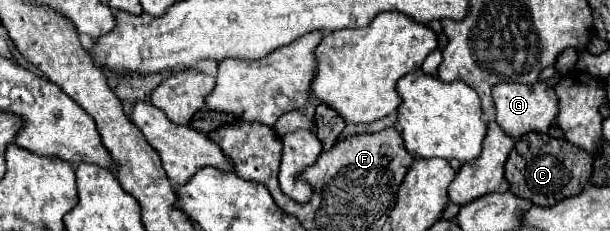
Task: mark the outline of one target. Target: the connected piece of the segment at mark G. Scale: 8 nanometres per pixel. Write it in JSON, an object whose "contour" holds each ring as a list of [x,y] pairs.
{"contour":[[[544,81],[522,85],[522,83],[498,83],[492,87],[492,97],[496,105],[496,123],[514,139],[538,131],[548,133],[550,125],[558,117],[558,97],[552,87],[548,87]]]}

